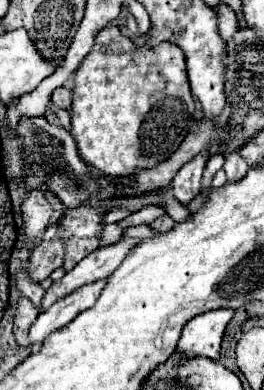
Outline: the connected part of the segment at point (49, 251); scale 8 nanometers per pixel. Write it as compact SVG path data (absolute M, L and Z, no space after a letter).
M52 220L44 232L42 244L30 254L28 260L28 274L32 278L34 284L40 284L42 280L46 280L52 270L62 266L62 256L64 256L64 246L60 244L58 236L56 236L56 220Z

